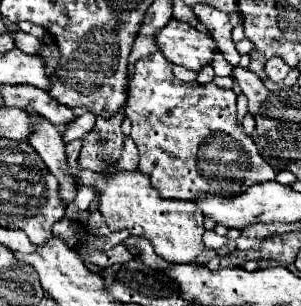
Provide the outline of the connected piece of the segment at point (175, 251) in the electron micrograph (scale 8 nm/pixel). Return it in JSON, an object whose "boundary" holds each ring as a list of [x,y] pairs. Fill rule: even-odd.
{"boundary":[[[71,170],[75,180],[79,184],[93,184],[99,190],[99,210],[109,226],[109,230],[123,230],[127,228],[133,236],[141,236],[149,240],[155,248],[155,254],[171,264],[191,264],[195,262],[203,250],[203,214],[197,212],[193,206],[189,210],[191,202],[183,200],[165,200],[151,188],[149,178],[135,172],[115,172],[109,176],[99,176],[93,170],[81,170],[79,174]]]}

